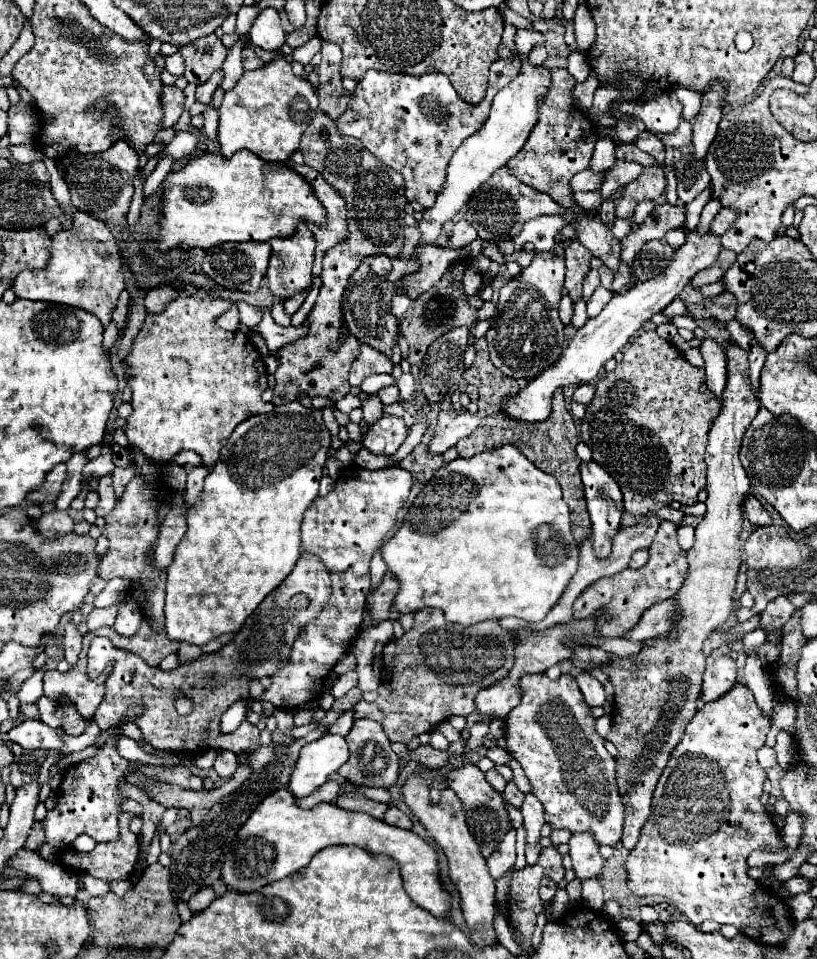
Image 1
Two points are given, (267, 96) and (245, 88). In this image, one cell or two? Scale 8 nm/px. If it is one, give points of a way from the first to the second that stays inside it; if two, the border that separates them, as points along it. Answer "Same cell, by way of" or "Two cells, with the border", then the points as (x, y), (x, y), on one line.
Same cell, by way of (246, 87)

